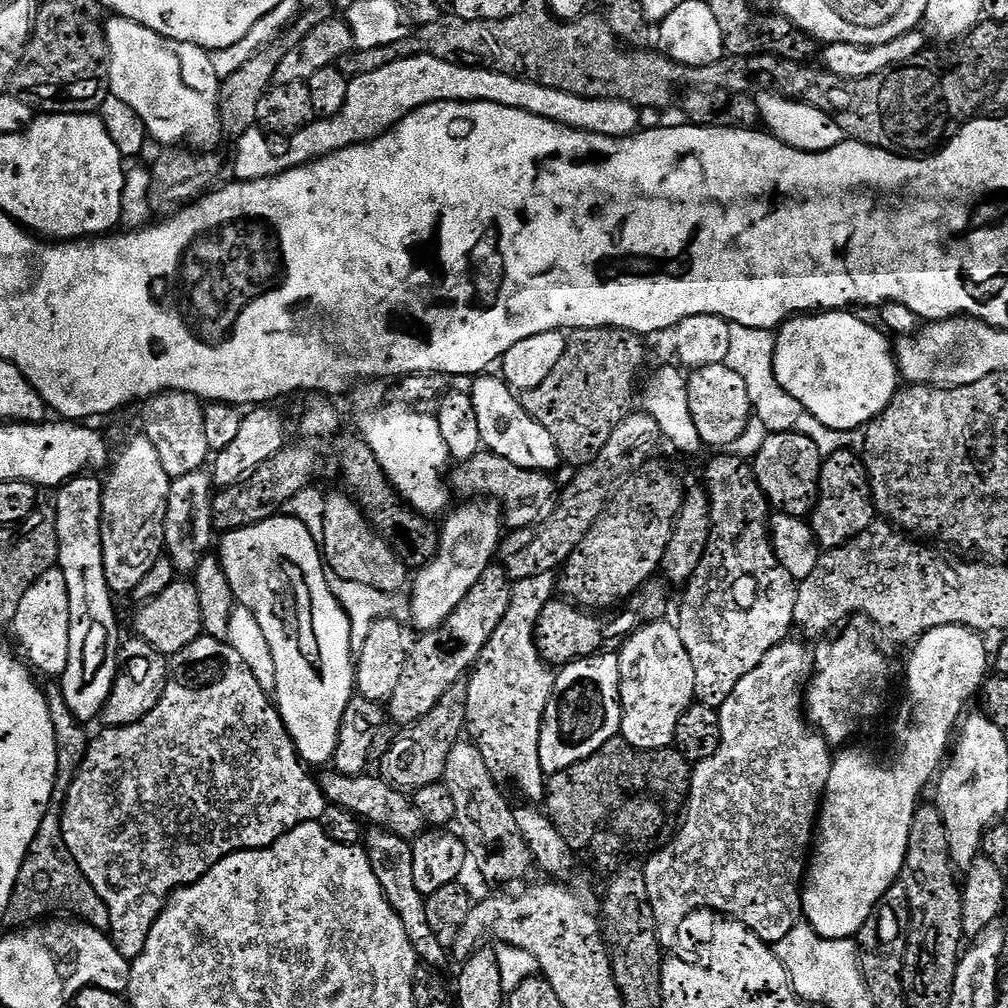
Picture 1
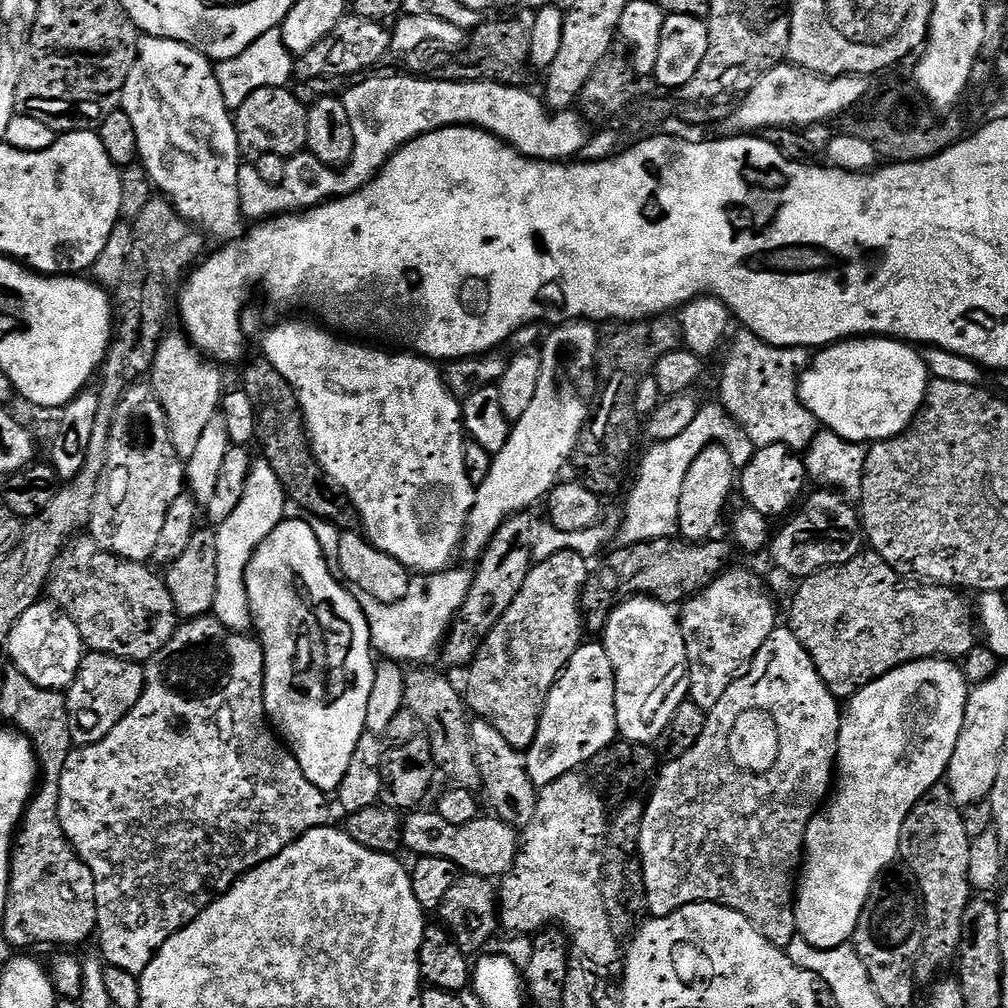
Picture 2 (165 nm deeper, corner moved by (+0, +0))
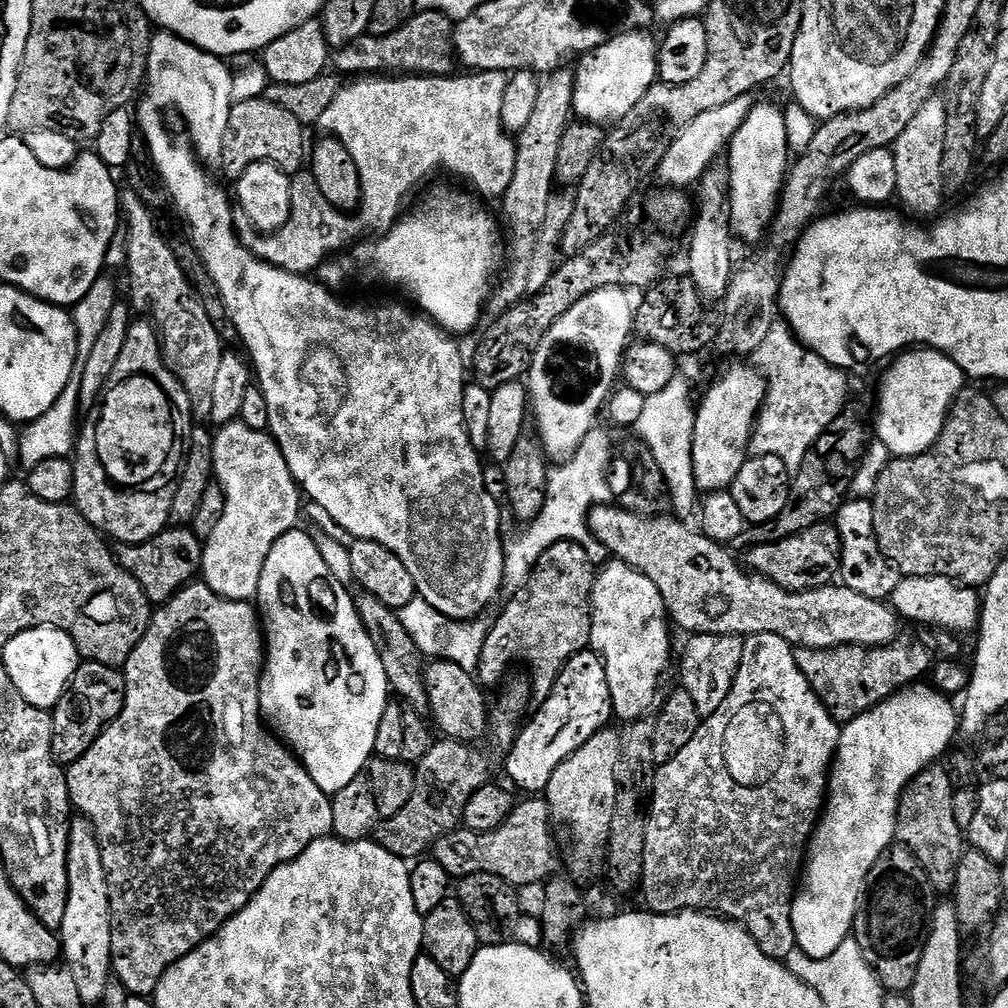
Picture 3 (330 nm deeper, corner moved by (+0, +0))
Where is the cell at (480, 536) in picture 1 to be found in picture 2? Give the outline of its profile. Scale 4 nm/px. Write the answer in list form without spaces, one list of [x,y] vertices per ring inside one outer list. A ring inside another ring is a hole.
[[[574,320],[571,324],[553,327],[549,331],[552,333],[545,338],[544,348],[539,349],[542,358],[542,374],[538,374],[538,391],[534,394],[534,402],[530,402],[526,414],[522,414],[522,418],[511,425],[506,446],[502,446],[502,450],[493,455],[490,474],[486,474],[486,482],[482,482],[476,489],[474,506],[470,510],[468,529],[464,531],[462,545],[462,556],[472,560],[468,562],[479,561],[484,551],[488,549],[488,543],[502,526],[502,522],[517,514],[527,513],[528,507],[538,503],[539,500],[541,503],[561,479],[560,471],[563,470],[564,463],[567,460],[569,463],[573,459],[578,448],[576,443],[580,440],[580,431],[583,430],[584,423],[586,423],[585,428],[589,423],[590,408],[588,412],[575,382],[572,381],[572,372],[588,372],[591,368],[593,371],[597,367],[602,336],[599,331],[596,333],[596,328],[595,323],[587,320]]]

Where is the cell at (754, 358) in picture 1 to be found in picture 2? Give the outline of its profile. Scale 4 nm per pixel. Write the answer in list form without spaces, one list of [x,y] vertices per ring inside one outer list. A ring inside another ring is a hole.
[[[740,330],[733,340],[720,376],[719,403],[757,448],[784,444],[804,450],[816,436],[818,422],[800,400],[800,373],[809,363],[807,348],[779,348],[747,330]]]

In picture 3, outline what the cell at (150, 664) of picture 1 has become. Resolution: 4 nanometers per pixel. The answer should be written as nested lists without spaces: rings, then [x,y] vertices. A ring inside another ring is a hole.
[[[81,663],[56,707],[51,709],[52,753],[61,766],[71,766],[90,750],[104,729],[118,718],[124,705],[124,674],[105,664]]]

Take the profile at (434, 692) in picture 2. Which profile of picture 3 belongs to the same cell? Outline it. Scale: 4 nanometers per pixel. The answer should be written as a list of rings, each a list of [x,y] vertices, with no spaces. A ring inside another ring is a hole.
[[[363,590],[357,591],[354,596],[358,618],[370,634],[370,642],[374,642],[374,650],[378,650],[378,658],[382,658],[382,670],[386,670],[389,689],[401,696],[401,701],[408,700],[407,707],[411,711],[421,714],[428,712],[428,691],[424,685],[425,661],[413,638],[406,632],[405,626],[397,616],[397,609],[386,606],[374,598],[374,594]]]

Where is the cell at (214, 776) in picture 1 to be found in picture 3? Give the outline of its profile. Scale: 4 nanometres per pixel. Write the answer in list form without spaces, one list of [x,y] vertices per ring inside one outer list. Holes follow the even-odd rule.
[[[193,582],[186,585],[177,596],[172,597],[165,604],[159,605],[153,611],[152,621],[146,630],[146,634],[142,638],[142,642],[138,642],[138,646],[134,646],[134,650],[130,654],[130,658],[124,664],[122,669],[124,674],[124,705],[118,714],[118,718],[114,718],[114,722],[109,724],[104,732],[90,746],[90,750],[86,750],[86,754],[82,754],[82,758],[78,758],[78,762],[74,762],[66,772],[68,778],[68,789],[70,790],[70,798],[72,799],[73,809],[83,819],[92,825],[92,829],[96,832],[96,841],[100,843],[100,853],[102,854],[102,862],[106,870],[106,878],[108,879],[108,897],[110,898],[110,911],[112,911],[112,971],[115,979],[122,982],[122,986],[126,986],[126,990],[133,997],[148,996],[151,997],[156,991],[158,982],[162,978],[162,974],[166,974],[166,970],[170,970],[170,966],[178,963],[183,956],[190,954],[196,949],[201,942],[209,940],[211,936],[215,936],[220,931],[220,927],[225,924],[231,916],[237,916],[248,901],[255,896],[256,892],[262,887],[263,883],[270,878],[270,874],[276,868],[280,868],[286,862],[290,862],[294,858],[298,858],[306,850],[306,846],[310,846],[315,840],[322,840],[333,835],[332,827],[334,826],[335,810],[332,808],[332,801],[329,793],[320,789],[314,782],[314,778],[310,778],[310,774],[300,763],[299,759],[269,729],[266,727],[260,715],[260,678],[264,670],[264,662],[266,659],[266,640],[262,635],[262,621],[258,615],[257,609],[253,607],[247,600],[227,600],[225,596],[219,596],[214,590],[210,590],[208,585],[203,582]]]

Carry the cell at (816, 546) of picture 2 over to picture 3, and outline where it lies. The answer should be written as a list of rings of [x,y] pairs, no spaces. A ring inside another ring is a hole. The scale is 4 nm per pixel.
[[[832,522],[816,524],[810,530],[794,534],[782,542],[759,544],[747,549],[747,567],[755,575],[766,577],[787,592],[805,592],[831,585],[840,570],[840,528],[834,525]]]

